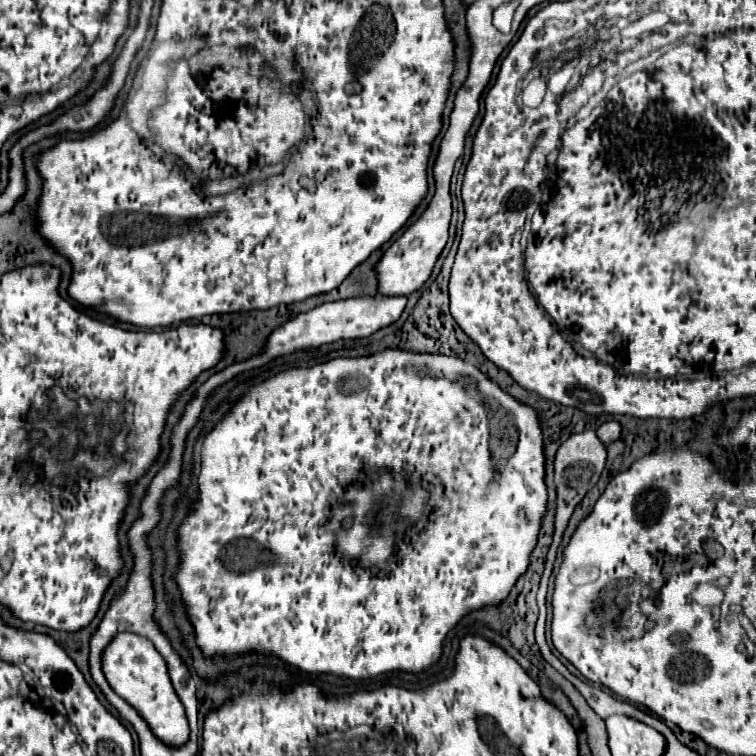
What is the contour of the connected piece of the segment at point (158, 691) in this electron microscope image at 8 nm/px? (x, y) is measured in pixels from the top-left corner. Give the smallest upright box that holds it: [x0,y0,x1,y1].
[104,633,188,745]

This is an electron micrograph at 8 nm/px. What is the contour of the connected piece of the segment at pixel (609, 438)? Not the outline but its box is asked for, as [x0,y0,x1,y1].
[598,421,622,445]

